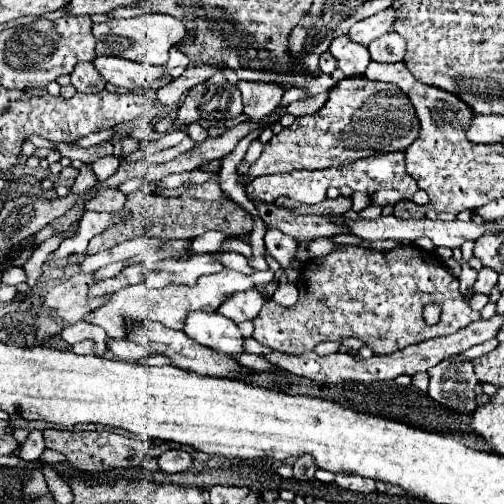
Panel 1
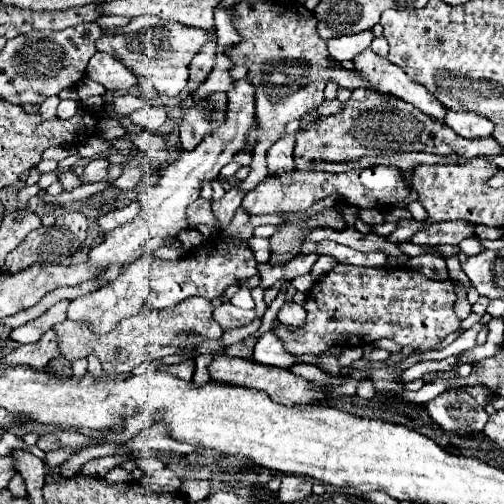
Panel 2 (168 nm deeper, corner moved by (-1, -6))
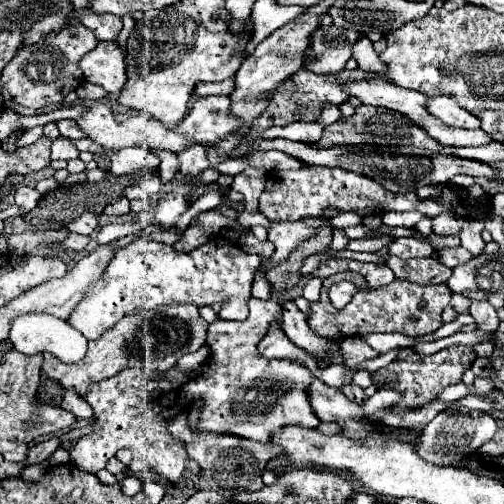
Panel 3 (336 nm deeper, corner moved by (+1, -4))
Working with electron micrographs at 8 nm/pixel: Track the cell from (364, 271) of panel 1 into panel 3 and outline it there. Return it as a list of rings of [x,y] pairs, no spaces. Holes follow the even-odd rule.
[[[347,271],[347,281],[357,285],[353,299],[343,309],[335,309],[329,301],[329,287],[335,277],[323,281],[319,301],[311,303],[309,327],[319,335],[331,341],[343,341],[347,337],[359,337],[369,333],[401,333],[407,337],[423,337],[437,331],[443,325],[441,313],[449,305],[451,291],[445,283],[441,285],[417,285],[405,279],[395,279],[393,283],[377,289],[365,287],[367,281],[363,275]]]

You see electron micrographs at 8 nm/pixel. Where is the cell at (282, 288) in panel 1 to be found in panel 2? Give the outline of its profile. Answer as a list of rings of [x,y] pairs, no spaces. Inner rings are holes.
[[[285,303],[283,309],[279,311],[277,319],[283,323],[283,325],[291,325],[291,327],[303,327],[305,325],[305,309],[297,303]]]

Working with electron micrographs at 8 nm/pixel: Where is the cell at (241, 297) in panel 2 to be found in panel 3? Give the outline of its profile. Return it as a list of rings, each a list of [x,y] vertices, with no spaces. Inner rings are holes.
[[[251,297],[249,317],[245,321],[217,319],[217,321],[209,324],[205,343],[210,349],[210,357],[207,359],[207,363],[201,365],[199,369],[195,369],[191,373],[177,373],[171,369],[171,371],[167,371],[167,377],[163,381],[155,381],[155,379],[147,377],[143,371],[124,369],[109,379],[101,379],[97,383],[91,383],[85,401],[95,411],[95,415],[93,415],[95,417],[95,431],[89,435],[83,435],[77,441],[77,445],[71,451],[71,463],[77,465],[79,469],[87,471],[87,473],[97,473],[115,455],[117,449],[131,449],[135,459],[149,463],[151,469],[165,475],[171,483],[183,483],[187,451],[185,451],[181,441],[173,439],[167,433],[165,423],[171,421],[183,409],[189,409],[199,399],[203,399],[205,405],[203,405],[201,415],[199,415],[197,431],[233,433],[233,435],[247,437],[253,441],[269,443],[271,433],[275,429],[287,425],[287,423],[299,423],[303,427],[319,425],[319,419],[315,417],[315,413],[309,405],[309,399],[307,399],[307,387],[311,381],[309,369],[305,365],[293,363],[293,361],[277,361],[277,359],[269,361],[257,353],[257,343],[265,337],[269,323],[273,319],[281,323],[281,307],[273,299],[261,301],[261,299]]]

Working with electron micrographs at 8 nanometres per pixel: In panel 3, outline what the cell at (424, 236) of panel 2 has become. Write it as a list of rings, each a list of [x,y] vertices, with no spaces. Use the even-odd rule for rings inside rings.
[[[383,235],[377,238],[364,238],[350,240],[346,249],[356,252],[377,252],[390,244],[394,238],[390,235]]]

